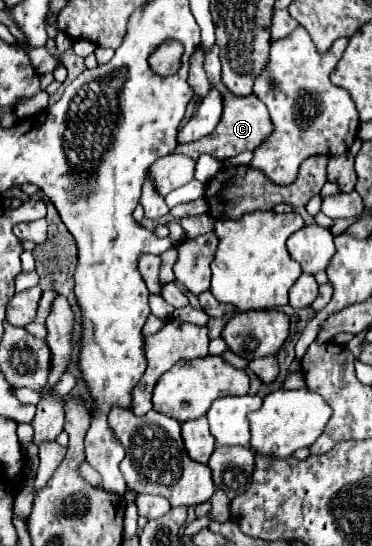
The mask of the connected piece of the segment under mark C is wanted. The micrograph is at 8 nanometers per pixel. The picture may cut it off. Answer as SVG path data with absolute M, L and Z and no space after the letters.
M224 92L224 116L222 116L220 124L214 128L214 132L200 138L200 140L178 144L174 152L186 154L194 160L200 154L210 154L216 160L226 160L226 158L236 156L240 152L254 150L272 130L274 130L274 124L268 116L268 108L264 106L264 102L260 102L256 96L232 96L230 92Z

